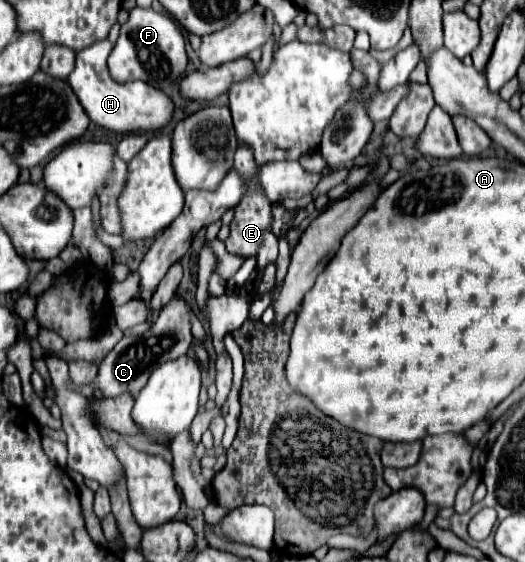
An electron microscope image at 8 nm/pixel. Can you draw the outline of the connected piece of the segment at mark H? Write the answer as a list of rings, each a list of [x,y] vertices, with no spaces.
[[[102,39],[84,51],[76,53],[76,67],[66,79],[72,91],[76,93],[80,105],[88,113],[88,117],[106,127],[114,133],[136,133],[136,131],[154,131],[170,123],[174,105],[172,101],[156,87],[144,83],[144,81],[128,81],[118,83],[112,79],[106,59],[112,51],[112,43],[108,39]]]

